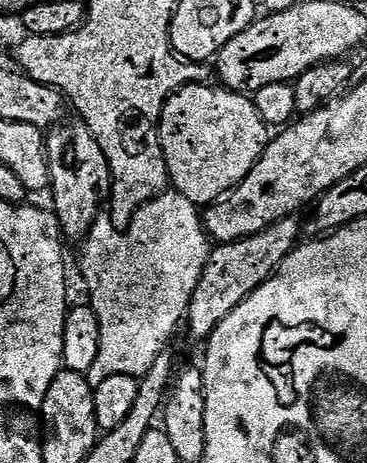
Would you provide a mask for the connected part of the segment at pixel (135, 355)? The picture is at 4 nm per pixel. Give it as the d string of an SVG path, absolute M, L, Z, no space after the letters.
M169 190L162 196L156 196L153 200L142 205L137 212L132 215L131 220L127 221L125 232L119 232L116 228L111 215L102 214L94 222L94 226L88 235L82 241L84 249L80 252L80 272L84 275L84 284L88 287L87 299L90 301L90 307L98 314L98 322L100 323L100 345L98 346L98 358L94 358L94 366L90 366L87 378L89 384L95 386L106 382L106 378L110 378L114 374L126 374L127 376L135 376L143 378L150 370L150 366L154 366L154 362L169 347L168 339L176 332L176 327L181 327L182 321L185 319L188 311L188 302L192 297L194 290L202 276L202 270L206 266L210 255L210 237L205 229L204 221L201 213L198 211L197 205L190 203L184 195L175 190Z

